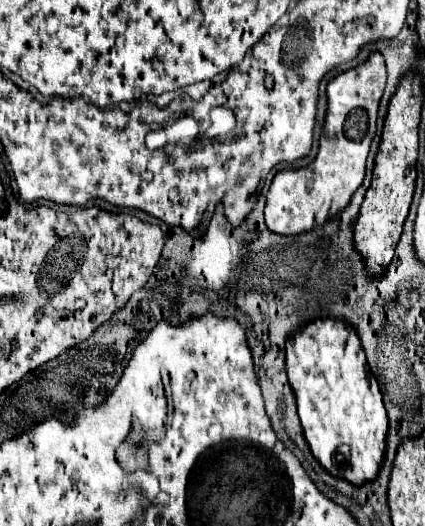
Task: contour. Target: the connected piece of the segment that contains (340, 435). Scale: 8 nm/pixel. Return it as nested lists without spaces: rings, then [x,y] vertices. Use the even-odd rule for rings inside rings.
[[[319,319],[301,327],[295,337],[287,341],[287,375],[297,397],[305,441],[319,465],[329,475],[341,477],[355,487],[367,481],[375,481],[375,475],[379,475],[379,465],[383,465],[389,421],[383,407],[383,395],[367,367],[365,353],[355,329],[335,319]]]

